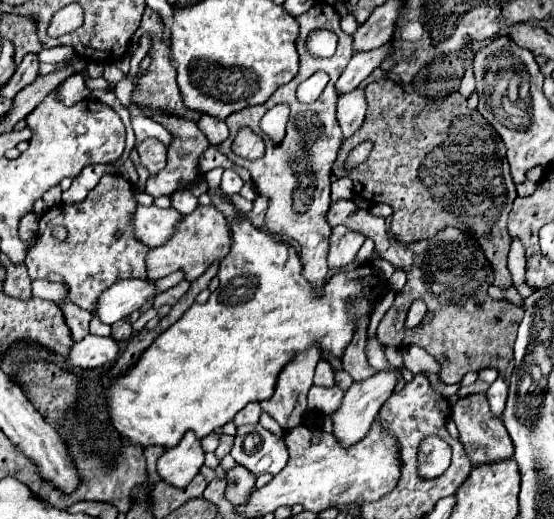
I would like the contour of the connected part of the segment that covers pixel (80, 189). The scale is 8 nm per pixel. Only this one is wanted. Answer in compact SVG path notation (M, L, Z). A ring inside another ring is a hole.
M98 164L98 166L86 166L84 172L80 172L74 178L72 186L66 192L62 192L62 202L64 204L82 202L88 196L88 192L98 184L98 180L104 174L114 174L114 172L116 172L116 166L114 164L112 166L102 166L102 164Z

